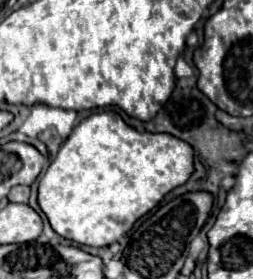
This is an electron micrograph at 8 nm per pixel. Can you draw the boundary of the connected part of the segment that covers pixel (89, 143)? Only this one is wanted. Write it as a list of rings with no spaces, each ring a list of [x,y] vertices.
[[[114,110],[94,112],[84,118],[64,140],[58,156],[52,160],[38,184],[38,204],[48,216],[50,226],[60,236],[86,246],[110,246],[120,240],[134,222],[150,212],[170,190],[184,184],[194,172],[192,146],[172,134],[138,132],[128,126]]]

